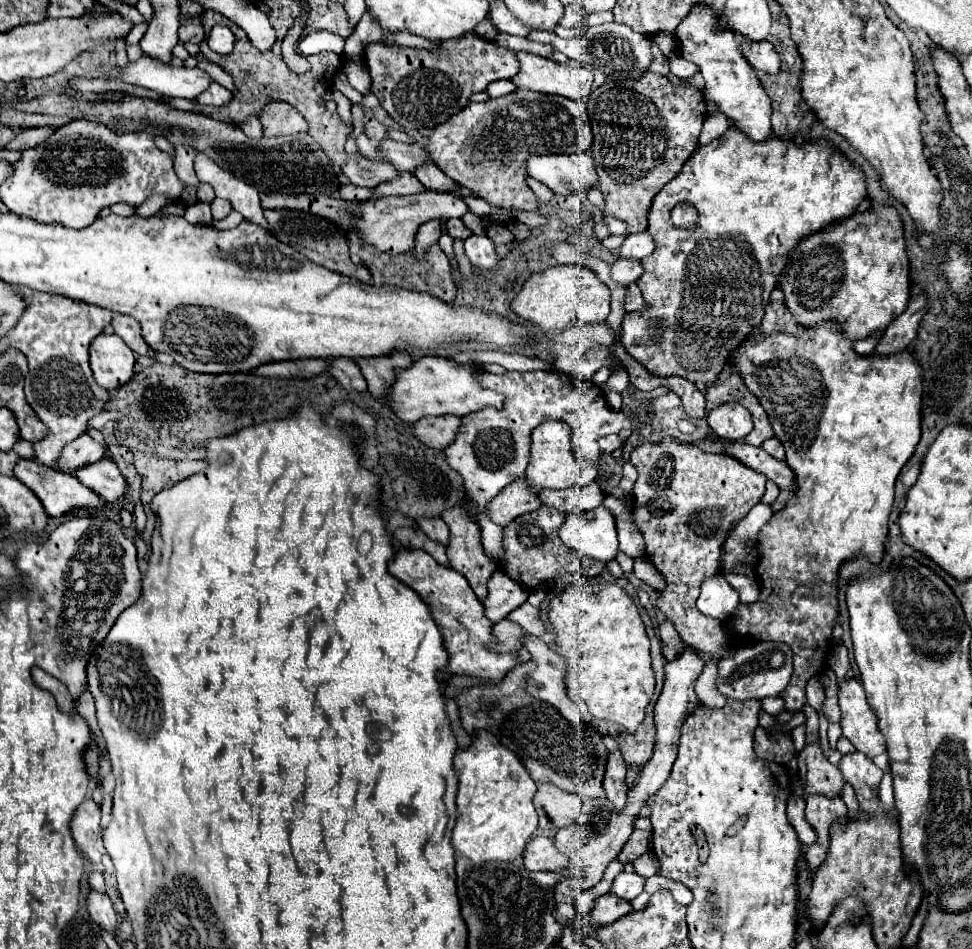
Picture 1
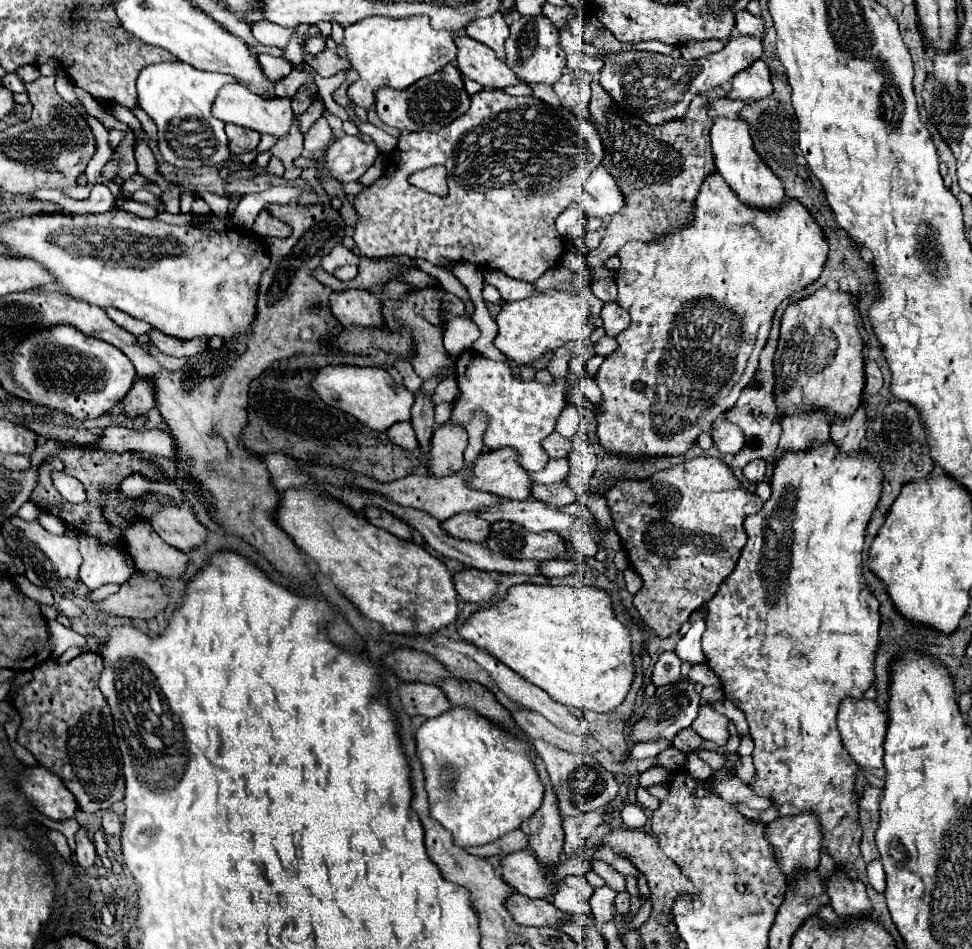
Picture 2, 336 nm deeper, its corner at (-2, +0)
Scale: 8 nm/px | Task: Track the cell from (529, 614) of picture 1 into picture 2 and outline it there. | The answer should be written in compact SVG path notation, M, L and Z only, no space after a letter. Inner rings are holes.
M464 569L460 573L454 573L454 585L458 595L464 601L472 601L472 603L488 603L494 599L496 595L496 587L498 583L486 573L486 571L478 571L478 569Z

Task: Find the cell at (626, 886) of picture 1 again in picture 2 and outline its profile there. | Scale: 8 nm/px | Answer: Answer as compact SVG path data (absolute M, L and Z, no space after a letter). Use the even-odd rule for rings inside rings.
M608 885L594 889L590 905L592 905L592 915L596 917L598 923L606 923L616 915L614 899L616 899L616 891L610 889Z

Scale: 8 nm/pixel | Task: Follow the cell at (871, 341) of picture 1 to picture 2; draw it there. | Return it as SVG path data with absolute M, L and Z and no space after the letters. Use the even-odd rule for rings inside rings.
M820 409L820 411L802 411L794 413L792 417L784 417L784 433L778 443L774 459L782 457L786 451L802 451L810 445L812 439L826 441L830 437L830 417Z

